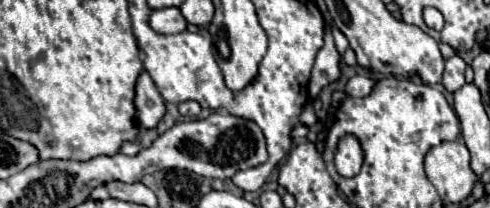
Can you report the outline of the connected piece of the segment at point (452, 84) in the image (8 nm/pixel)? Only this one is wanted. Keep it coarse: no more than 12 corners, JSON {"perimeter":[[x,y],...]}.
{"perimeter":[[459,55],[445,63],[443,87],[455,93],[465,85],[465,63]]}

